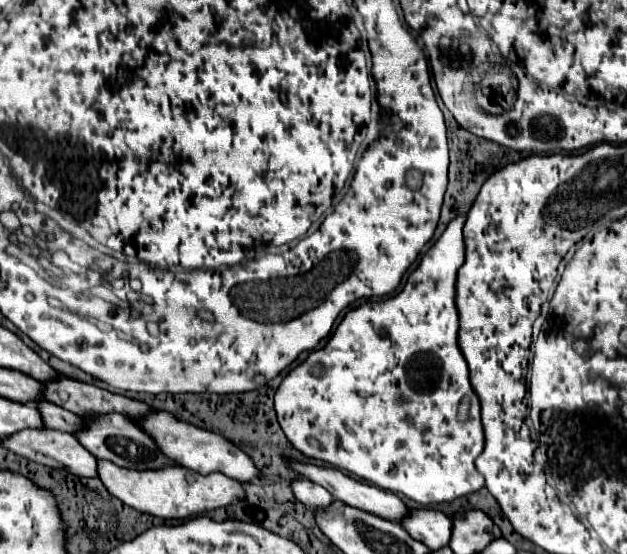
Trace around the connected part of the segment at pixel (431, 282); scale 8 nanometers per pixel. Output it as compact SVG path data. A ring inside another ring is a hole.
M459 215L447 225L445 233L433 243L433 247L423 255L419 267L409 275L401 293L397 293L391 299L379 301L379 303L367 301L361 307L349 311L345 315L345 319L341 321L341 325L337 327L337 331L333 333L327 347L313 351L311 357L307 357L301 365L297 365L291 373L287 373L287 377L281 381L279 389L275 391L275 411L277 411L279 425L283 427L283 433L293 443L293 447L297 447L303 455L307 455L311 459L325 461L327 465L337 467L341 471L347 471L351 475L363 477L365 481L373 483L379 489L403 493L421 505L451 501L455 497L473 493L473 491L483 487L483 475L479 475L479 471L475 469L475 463L473 463L479 457L479 453L483 451L483 427L481 427L481 417L479 417L479 399L477 399L477 395L469 383L469 369L467 369L467 363L465 363L463 353L461 353L459 343L457 343L459 315L457 315L457 307L455 307L455 277L457 277L457 269L465 261L465 243L463 243L463 235L461 235L463 223L465 223L465 215ZM465 397L469 397L469 405L471 405L469 421L459 423L457 421L457 409Z

